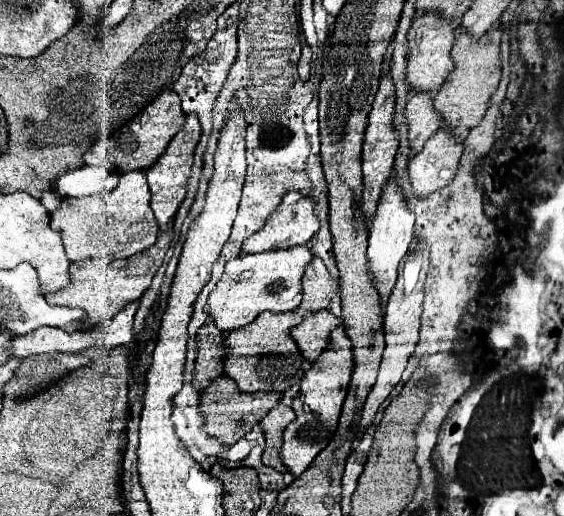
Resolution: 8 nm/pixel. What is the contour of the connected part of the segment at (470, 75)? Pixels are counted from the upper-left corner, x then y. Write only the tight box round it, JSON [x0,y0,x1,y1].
[434,28,502,138]

